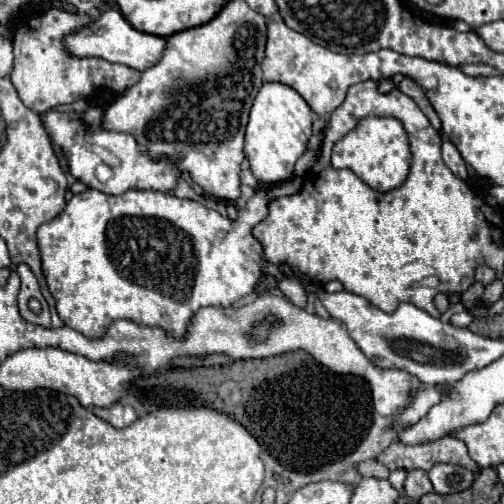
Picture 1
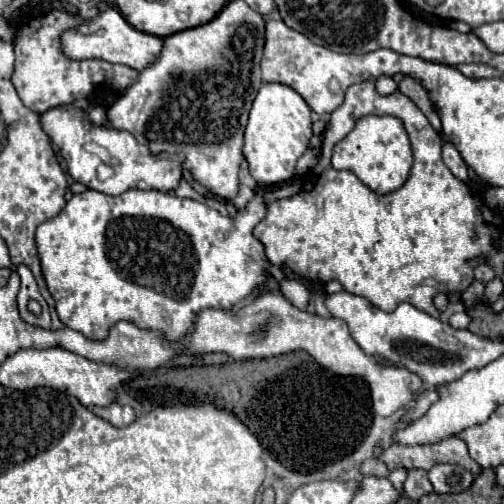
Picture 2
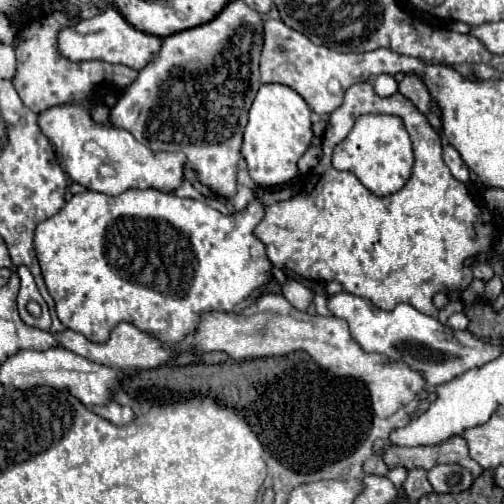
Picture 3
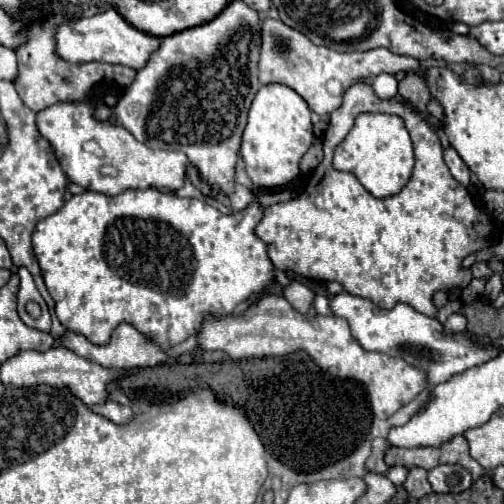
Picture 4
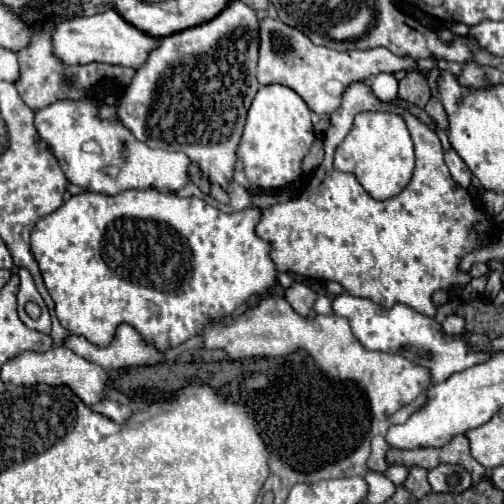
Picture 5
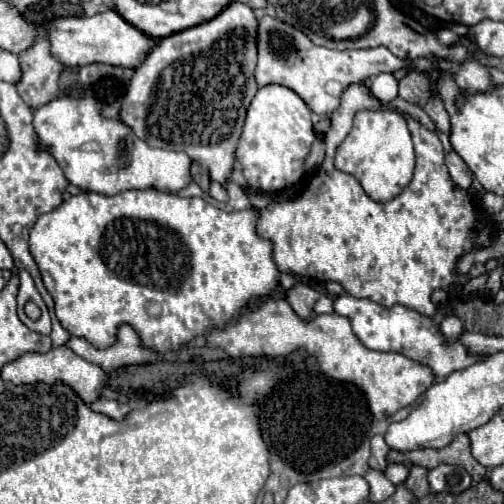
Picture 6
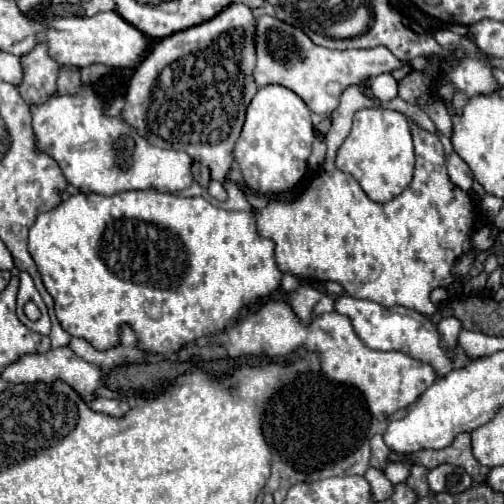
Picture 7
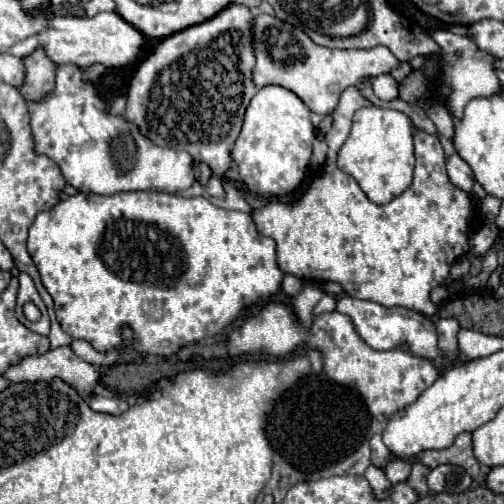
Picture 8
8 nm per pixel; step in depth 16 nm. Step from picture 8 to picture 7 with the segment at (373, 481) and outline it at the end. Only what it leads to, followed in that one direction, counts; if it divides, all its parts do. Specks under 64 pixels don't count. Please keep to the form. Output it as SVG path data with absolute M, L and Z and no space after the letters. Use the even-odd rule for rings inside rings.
M368 468L366 470L366 474L364 474L364 478L370 482L370 488L372 488L372 496L374 496L374 500L384 500L384 498L388 498L390 494L392 494L392 482L384 476L384 472L382 470L378 470L378 468Z

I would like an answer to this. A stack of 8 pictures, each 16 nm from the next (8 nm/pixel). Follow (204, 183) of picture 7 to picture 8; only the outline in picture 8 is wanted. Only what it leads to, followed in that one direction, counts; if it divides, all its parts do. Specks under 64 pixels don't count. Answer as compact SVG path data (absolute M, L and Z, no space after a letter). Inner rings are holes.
M195 162L193 166L196 181L201 185L206 185L211 177L211 169L202 162Z

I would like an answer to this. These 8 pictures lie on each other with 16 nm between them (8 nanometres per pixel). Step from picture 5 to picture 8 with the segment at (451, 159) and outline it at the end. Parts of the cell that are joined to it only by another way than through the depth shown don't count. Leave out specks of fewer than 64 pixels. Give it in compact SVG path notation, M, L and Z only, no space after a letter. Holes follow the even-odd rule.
M458 154L448 158L446 166L448 166L448 180L456 188L460 188L464 192L472 192L472 186L474 186L474 172L472 172L472 168Z

